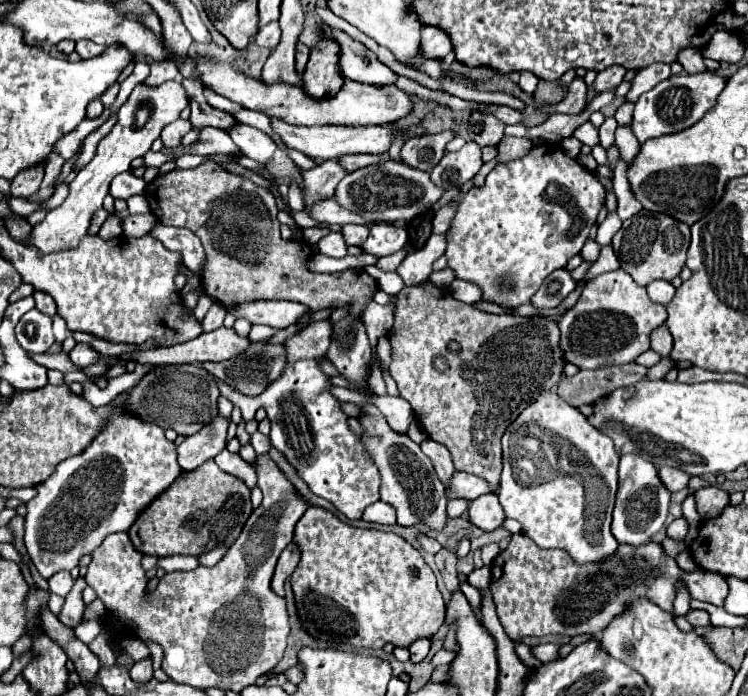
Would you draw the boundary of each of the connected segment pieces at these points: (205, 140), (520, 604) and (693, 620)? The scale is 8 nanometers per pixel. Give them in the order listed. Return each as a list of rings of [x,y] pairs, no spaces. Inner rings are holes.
[[[205,127],[205,129],[197,129],[199,139],[191,145],[177,145],[177,147],[163,147],[161,153],[165,155],[227,155],[227,153],[239,153],[237,145],[233,143],[233,139],[229,137],[227,131],[217,129],[217,127]]]
[[[511,535],[509,547],[491,563],[491,591],[497,605],[499,621],[511,639],[543,637],[561,633],[567,637],[599,633],[609,621],[623,611],[623,605],[633,597],[647,597],[663,611],[673,611],[673,583],[683,577],[693,599],[721,605],[729,593],[729,585],[721,575],[697,569],[685,573],[675,559],[667,557],[659,543],[641,547],[621,545],[609,561],[595,565],[577,565],[569,553],[561,549],[539,549],[527,535]]]
[[[693,609],[685,615],[685,619],[697,629],[697,627],[707,627],[709,625],[709,613],[701,611],[701,609]]]

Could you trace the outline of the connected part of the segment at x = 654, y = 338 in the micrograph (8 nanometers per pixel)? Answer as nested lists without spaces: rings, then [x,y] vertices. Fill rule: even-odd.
[[[667,325],[657,327],[651,333],[651,349],[657,351],[661,357],[667,357],[671,353],[671,347],[673,347],[673,337],[671,337]]]

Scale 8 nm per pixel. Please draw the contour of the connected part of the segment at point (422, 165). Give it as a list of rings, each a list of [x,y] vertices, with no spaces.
[[[443,131],[437,135],[421,135],[421,137],[407,139],[407,143],[401,149],[401,157],[407,165],[415,169],[431,171],[445,155],[445,145],[453,137],[457,137],[455,131]]]

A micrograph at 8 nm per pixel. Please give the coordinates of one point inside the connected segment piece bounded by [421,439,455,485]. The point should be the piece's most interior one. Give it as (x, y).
(440, 457)

